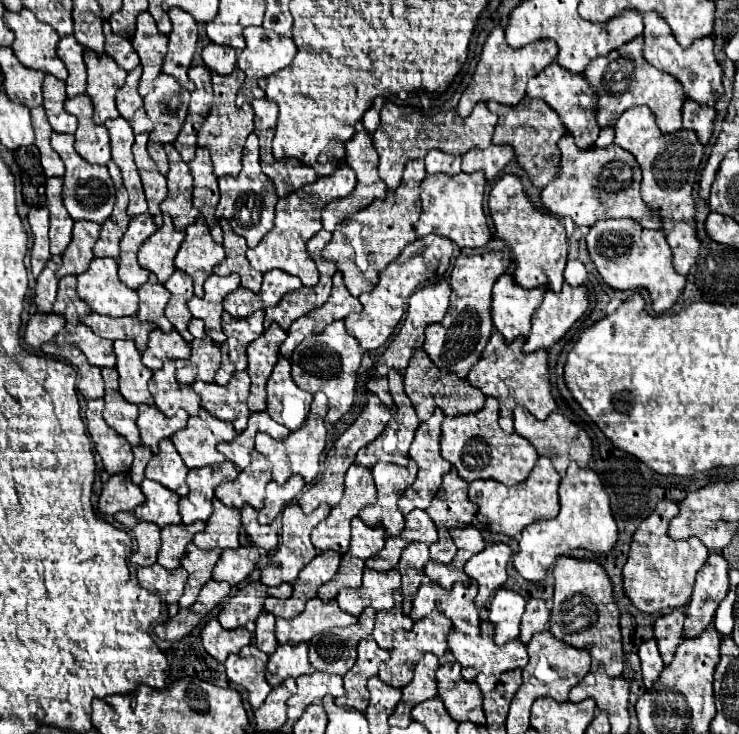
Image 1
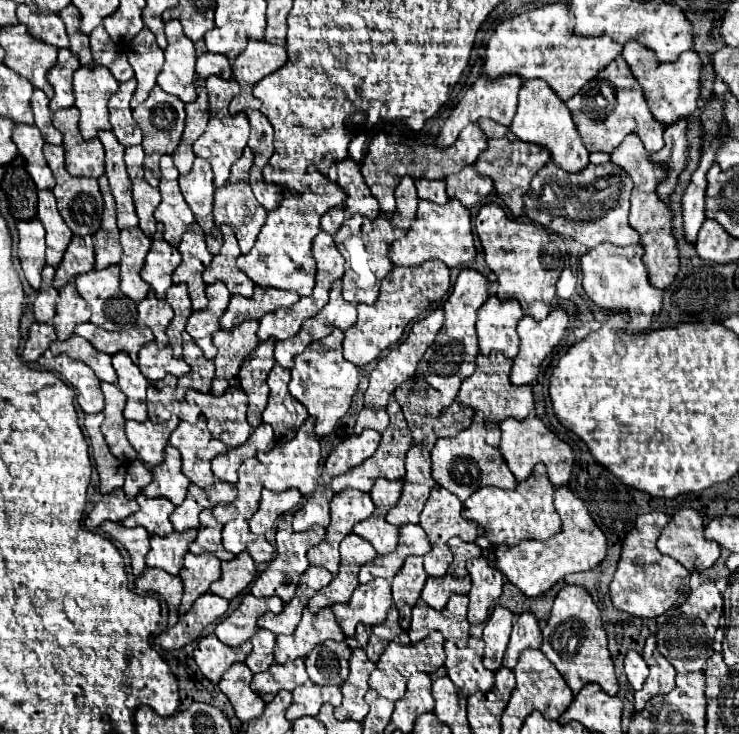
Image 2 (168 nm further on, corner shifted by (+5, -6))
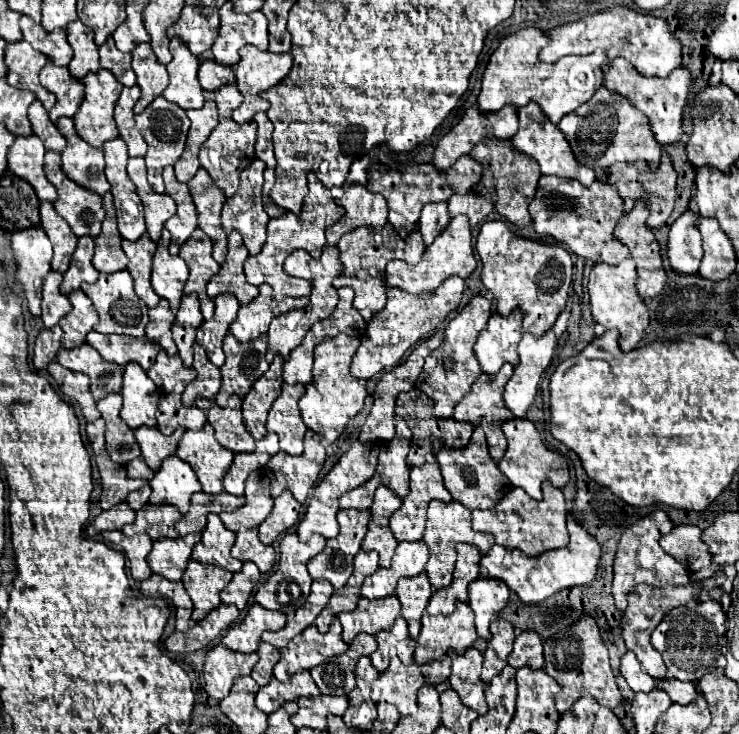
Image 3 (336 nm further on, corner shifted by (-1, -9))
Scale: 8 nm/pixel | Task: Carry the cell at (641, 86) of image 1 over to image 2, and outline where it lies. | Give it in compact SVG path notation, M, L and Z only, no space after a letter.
M621 57L601 69L601 73L565 105L569 105L581 139L589 151L613 153L613 149L625 139L625 135L633 131L639 133L649 153L657 153L663 147L665 125L653 121L653 113L649 113L649 105L645 105L645 93L641 93L641 85L633 81L633 73L629 73L629 65L625 65Z

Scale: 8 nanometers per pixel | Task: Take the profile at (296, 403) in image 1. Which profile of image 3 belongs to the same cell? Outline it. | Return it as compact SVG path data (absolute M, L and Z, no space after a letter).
M283 384L283 392L273 402L267 420L267 430L279 436L281 450L291 456L303 452L303 438L307 432L297 406L303 392L305 392L303 384Z

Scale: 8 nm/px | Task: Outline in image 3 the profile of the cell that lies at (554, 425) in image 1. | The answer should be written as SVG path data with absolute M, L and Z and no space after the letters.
M511 418L511 420L503 422L503 432L507 438L507 452L505 452L503 460L497 462L497 466L509 478L509 482L513 486L523 488L531 498L539 500L539 490L541 490L543 480L551 480L551 484L555 488L563 488L569 482L567 460L559 452L551 452L543 446L537 428L529 420Z

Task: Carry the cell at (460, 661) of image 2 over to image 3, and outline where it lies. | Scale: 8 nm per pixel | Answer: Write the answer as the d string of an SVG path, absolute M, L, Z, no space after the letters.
M467 648L463 654L451 652L451 649L447 653L453 658L453 672L449 676L451 688L459 694L465 706L469 706L477 714L487 714L483 682L479 678L483 654L475 648Z

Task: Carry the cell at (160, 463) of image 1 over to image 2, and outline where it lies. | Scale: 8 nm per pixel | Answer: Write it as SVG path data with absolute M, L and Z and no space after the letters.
M165 447L165 459L161 465L153 467L153 479L143 489L147 497L167 497L173 505L181 505L187 495L189 479L181 473L181 455L175 447Z

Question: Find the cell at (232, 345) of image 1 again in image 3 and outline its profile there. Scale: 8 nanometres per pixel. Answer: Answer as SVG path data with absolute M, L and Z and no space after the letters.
M227 334L223 342L223 352L225 352L225 364L221 366L223 374L223 384L221 384L221 394L237 394L237 396L247 396L253 382L259 380L269 368L265 354L267 354L267 338L261 336L253 342L239 342L235 336Z

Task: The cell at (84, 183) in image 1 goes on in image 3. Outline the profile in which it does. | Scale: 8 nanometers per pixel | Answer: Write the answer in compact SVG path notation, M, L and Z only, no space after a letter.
M57 152L45 154L43 170L47 174L47 180L55 184L59 198L55 200L55 210L61 218L65 218L71 226L71 230L81 236L99 236L101 222L105 218L105 210L101 206L101 196L95 192L87 192L79 184L71 182L63 170L59 168L61 156Z

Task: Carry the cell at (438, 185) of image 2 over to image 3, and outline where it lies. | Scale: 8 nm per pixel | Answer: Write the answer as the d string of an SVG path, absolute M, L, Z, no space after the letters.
M439 202L439 204L427 204L421 212L419 218L419 232L423 236L425 246L431 246L435 236L439 236L439 232L449 224L449 214L447 214L447 204Z

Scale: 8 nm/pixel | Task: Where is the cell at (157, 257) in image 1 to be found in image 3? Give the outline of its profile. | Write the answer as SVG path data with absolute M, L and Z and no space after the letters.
M163 230L163 236L157 242L157 252L153 254L151 284L161 298L169 300L173 310L179 310L183 286L187 282L189 272L187 272L187 264L179 256L169 254L167 244L169 244L169 232Z

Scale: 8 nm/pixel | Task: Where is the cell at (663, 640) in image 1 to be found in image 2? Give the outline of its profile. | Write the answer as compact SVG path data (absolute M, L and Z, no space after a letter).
M655 635L647 637L645 647L643 647L643 659L651 667L651 673L649 673L643 689L635 693L635 709L637 711L641 711L653 695L669 693L669 689L673 689L673 683L675 683L675 669L667 661L667 657L661 657L661 653L657 653Z

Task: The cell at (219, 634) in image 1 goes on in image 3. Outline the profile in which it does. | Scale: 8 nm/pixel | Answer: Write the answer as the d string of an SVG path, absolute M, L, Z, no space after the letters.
M217 644L205 656L205 692L215 700L223 700L231 692L235 678L251 674L257 660L255 652L229 652L223 644Z

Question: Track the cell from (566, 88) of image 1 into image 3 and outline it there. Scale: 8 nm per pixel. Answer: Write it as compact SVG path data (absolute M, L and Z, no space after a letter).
M529 102L527 106L519 108L517 114L519 114L519 132L511 138L511 146L517 152L533 158L539 164L543 176L551 174L551 176L559 176L559 178L567 178L567 180L579 180L583 186L593 184L595 172L591 168L587 168L587 166L581 166L575 160L571 148L569 148L569 142L563 138L561 130L543 116L543 112L539 110L539 106L535 102Z

